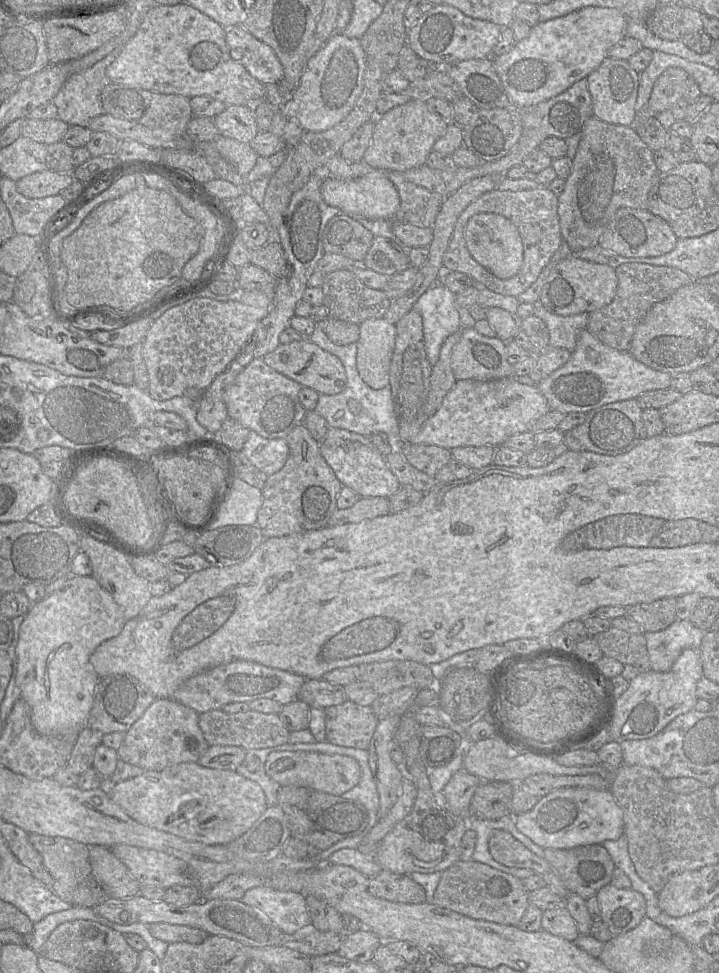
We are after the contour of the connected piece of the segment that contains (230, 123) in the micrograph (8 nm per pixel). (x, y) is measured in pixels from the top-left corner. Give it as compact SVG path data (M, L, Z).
M228 105L224 111L213 117L219 135L250 143L259 133L253 105Z

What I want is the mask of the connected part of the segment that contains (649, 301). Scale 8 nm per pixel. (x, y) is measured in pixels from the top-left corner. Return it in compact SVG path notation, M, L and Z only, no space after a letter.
M626 263L615 268L617 291L610 304L588 313L586 329L605 345L619 351L629 351L637 326L651 307L667 299L679 288L691 284L690 275L676 267L645 263Z

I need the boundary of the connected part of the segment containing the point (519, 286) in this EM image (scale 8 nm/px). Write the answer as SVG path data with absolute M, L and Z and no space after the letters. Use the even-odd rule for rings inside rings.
M541 185L536 189L510 191L495 189L490 192L482 194L475 201L473 201L460 214L455 224L452 237L449 242L448 249L443 257L443 271L457 271L470 275L479 285L484 285L487 289L506 296L518 297L521 293L527 290L538 278L543 268L549 263L552 256L559 249L562 244L562 235L559 225L558 216L558 196L545 185ZM478 213L495 213L502 215L509 219L518 229L522 244L523 244L523 264L519 272L511 278L500 279L488 271L485 267L479 264L470 254L465 240L465 227L469 219Z

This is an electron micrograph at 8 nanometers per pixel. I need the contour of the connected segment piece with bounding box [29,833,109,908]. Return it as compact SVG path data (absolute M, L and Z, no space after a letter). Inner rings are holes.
M29 834L29 841L41 855L43 864L53 878L53 893L77 907L95 907L103 904L109 895L92 872L89 846L65 837Z

